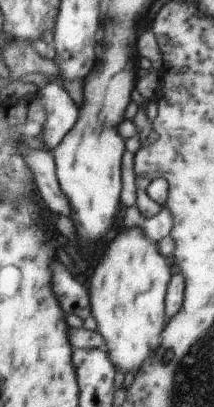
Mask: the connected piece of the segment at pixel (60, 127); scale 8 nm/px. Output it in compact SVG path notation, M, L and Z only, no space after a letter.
M55 82L43 88L41 96L48 113L44 128L44 146L55 148L75 124L77 106L71 96Z

